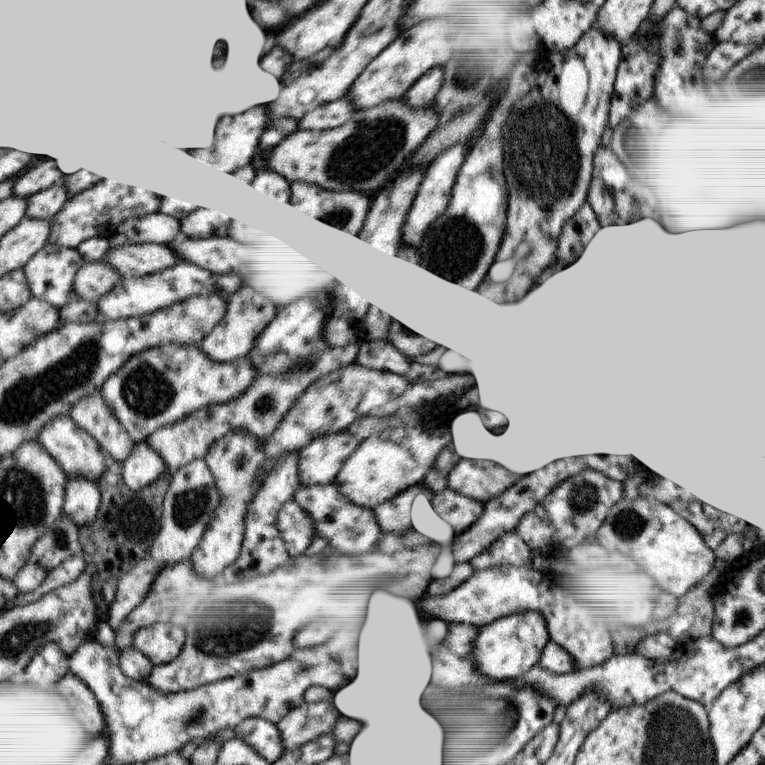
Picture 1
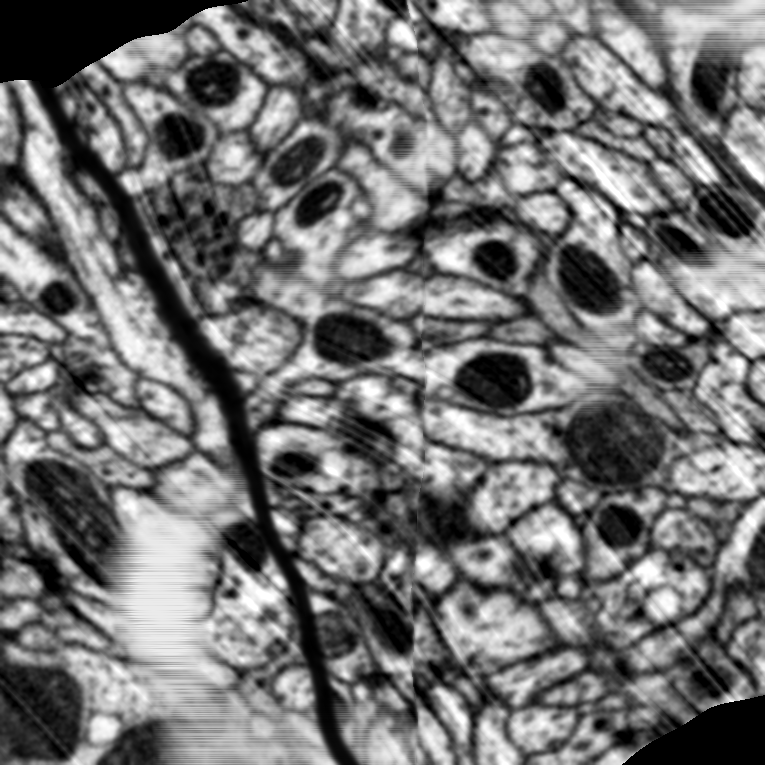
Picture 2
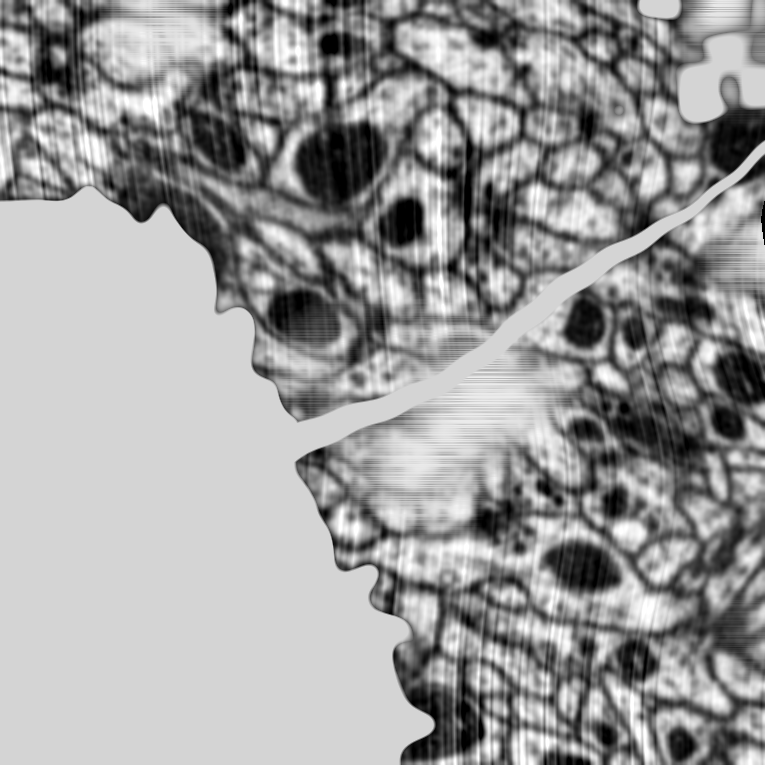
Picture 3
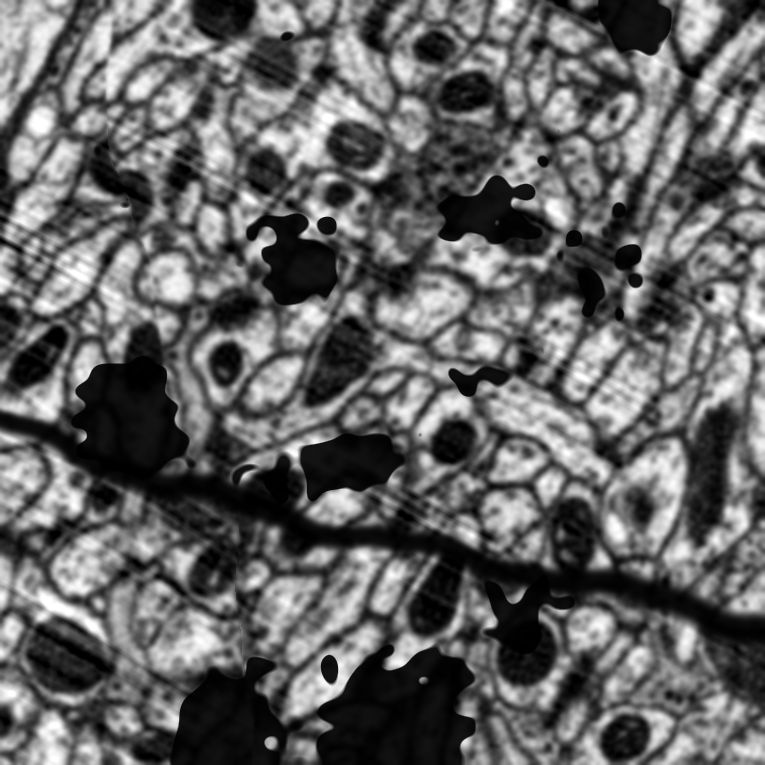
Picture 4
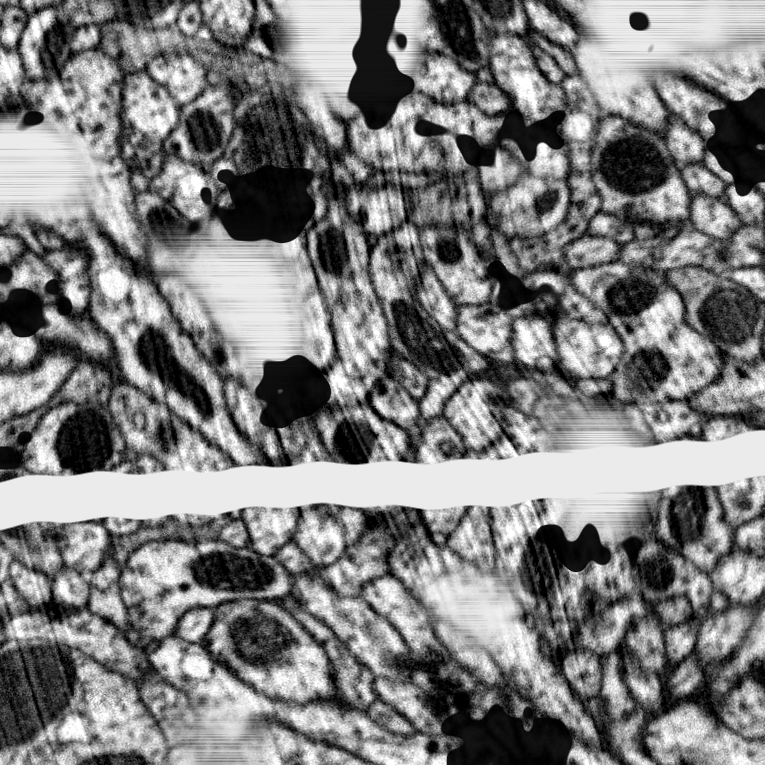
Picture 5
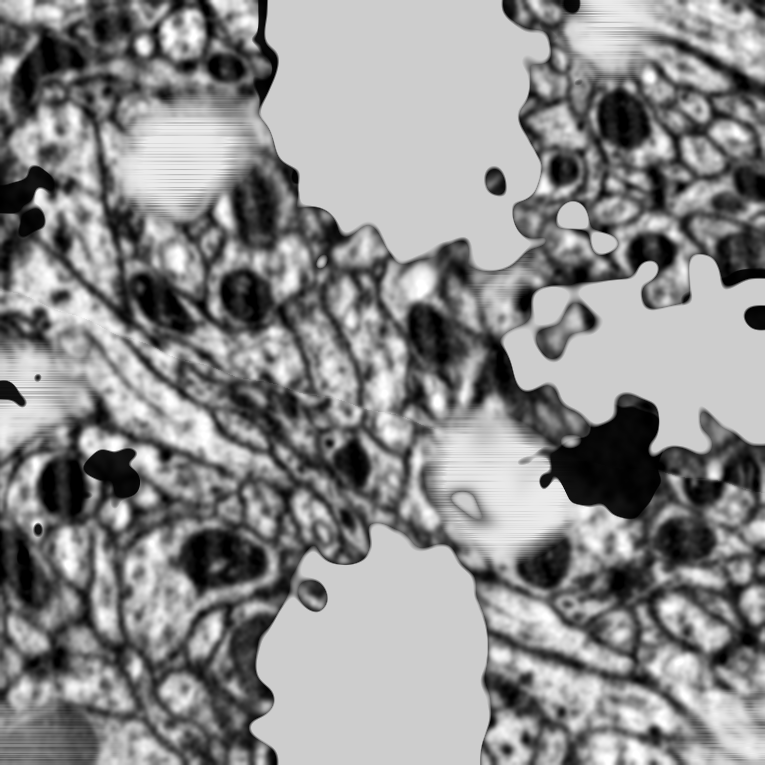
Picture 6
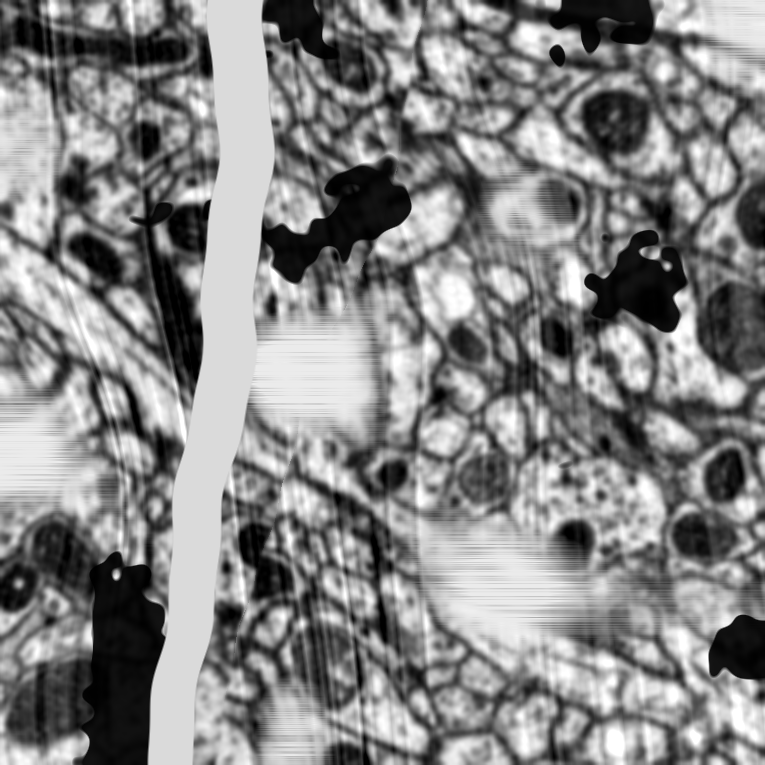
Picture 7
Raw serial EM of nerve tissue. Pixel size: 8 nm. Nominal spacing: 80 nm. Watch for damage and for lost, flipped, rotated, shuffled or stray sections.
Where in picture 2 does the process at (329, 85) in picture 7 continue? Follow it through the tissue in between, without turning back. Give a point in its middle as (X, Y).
(651, 330)

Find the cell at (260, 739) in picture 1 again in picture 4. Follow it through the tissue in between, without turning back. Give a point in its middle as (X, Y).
(724, 500)

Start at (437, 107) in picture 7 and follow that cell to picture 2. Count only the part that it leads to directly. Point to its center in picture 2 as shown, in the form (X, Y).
(658, 295)

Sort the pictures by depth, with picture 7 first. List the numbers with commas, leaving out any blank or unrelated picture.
7, 6, 5, 4, 2, 3, 1

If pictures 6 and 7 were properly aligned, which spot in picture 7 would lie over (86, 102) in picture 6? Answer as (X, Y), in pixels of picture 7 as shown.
(47, 79)

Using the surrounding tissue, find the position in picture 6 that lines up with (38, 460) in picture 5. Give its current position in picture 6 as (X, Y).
(21, 517)

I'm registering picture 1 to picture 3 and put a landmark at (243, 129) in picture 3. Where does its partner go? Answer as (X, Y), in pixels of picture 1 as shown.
(446, 63)

